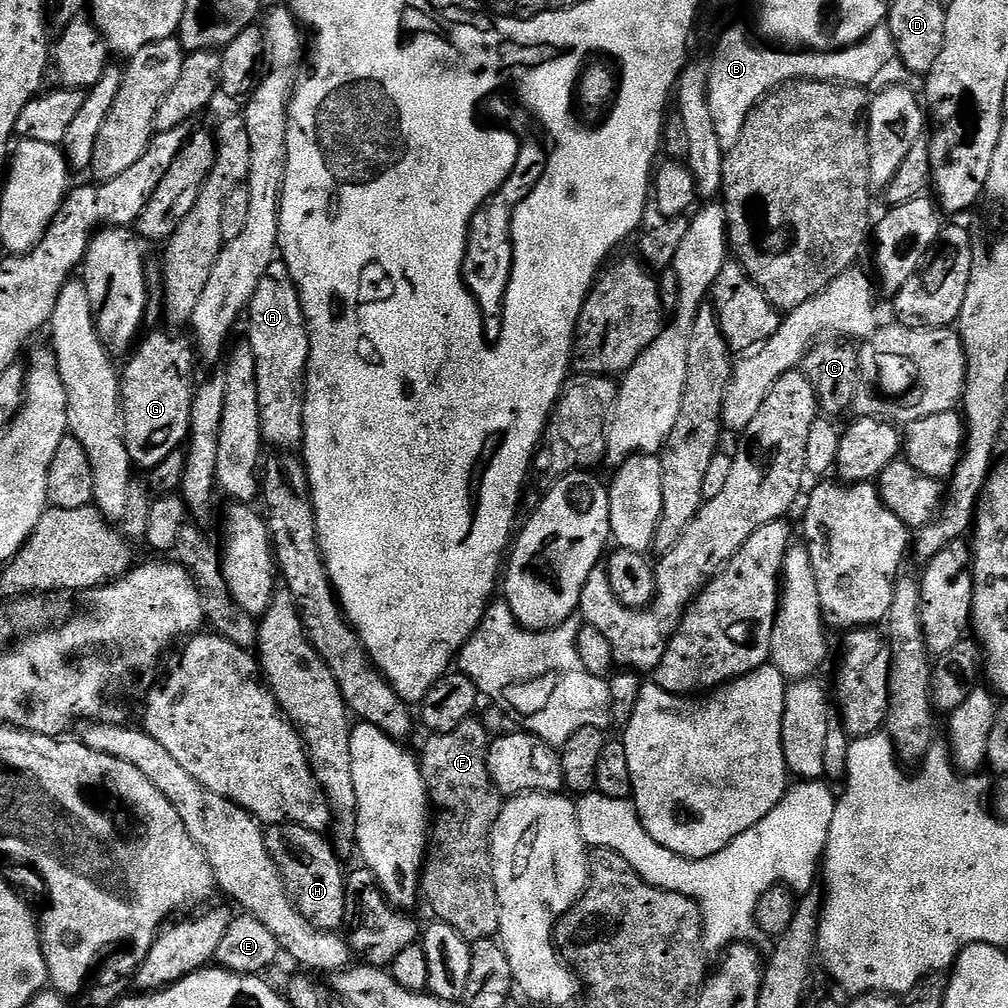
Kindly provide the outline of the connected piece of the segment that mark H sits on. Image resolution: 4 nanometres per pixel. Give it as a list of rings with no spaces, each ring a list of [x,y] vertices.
[[[274,824],[265,831],[264,841],[266,850],[270,850],[270,858],[274,858],[282,874],[292,905],[321,932],[336,932],[343,929],[346,924],[344,918],[346,914],[346,886],[344,885],[346,868],[340,865],[341,857],[330,843],[329,837],[297,824]]]

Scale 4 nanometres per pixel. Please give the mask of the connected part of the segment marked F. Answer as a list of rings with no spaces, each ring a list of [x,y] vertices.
[[[470,718],[458,726],[458,730],[450,730],[450,734],[438,734],[437,736],[429,735],[428,741],[424,744],[424,749],[418,752],[418,763],[420,773],[424,779],[424,784],[428,788],[428,799],[431,807],[434,809],[434,819],[430,824],[430,843],[424,862],[422,873],[422,900],[428,903],[428,908],[433,912],[435,919],[441,924],[452,926],[462,934],[462,938],[469,942],[477,940],[490,940],[499,933],[500,930],[500,907],[498,906],[498,890],[494,886],[494,870],[492,869],[492,831],[496,825],[500,812],[504,809],[506,800],[498,790],[498,786],[492,780],[492,775],[488,769],[488,745],[490,743],[489,734],[483,728],[481,721],[476,718]]]

